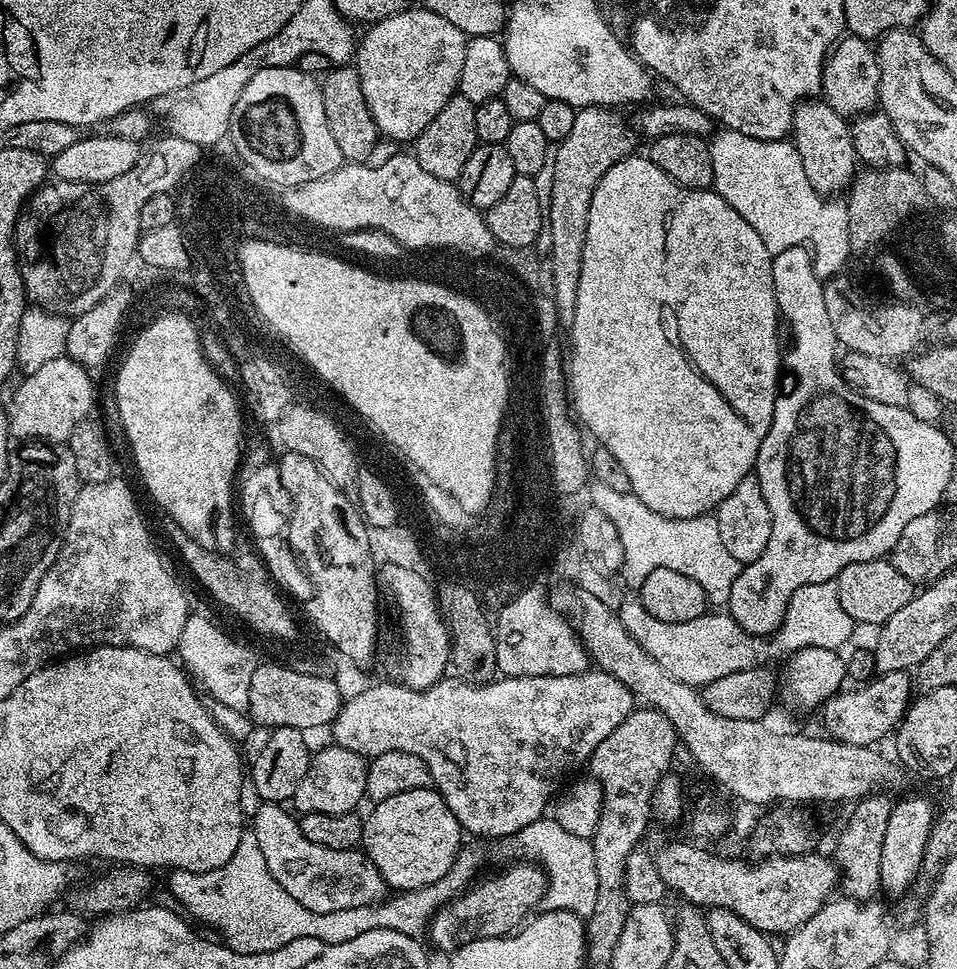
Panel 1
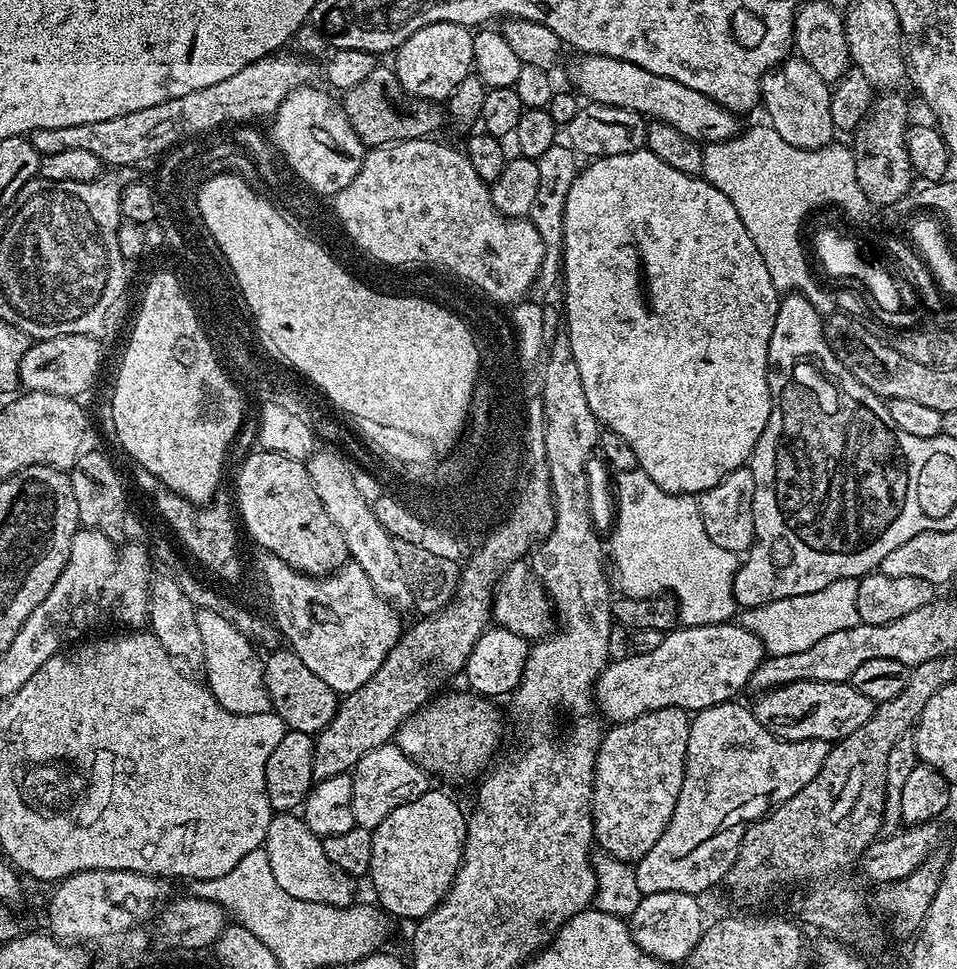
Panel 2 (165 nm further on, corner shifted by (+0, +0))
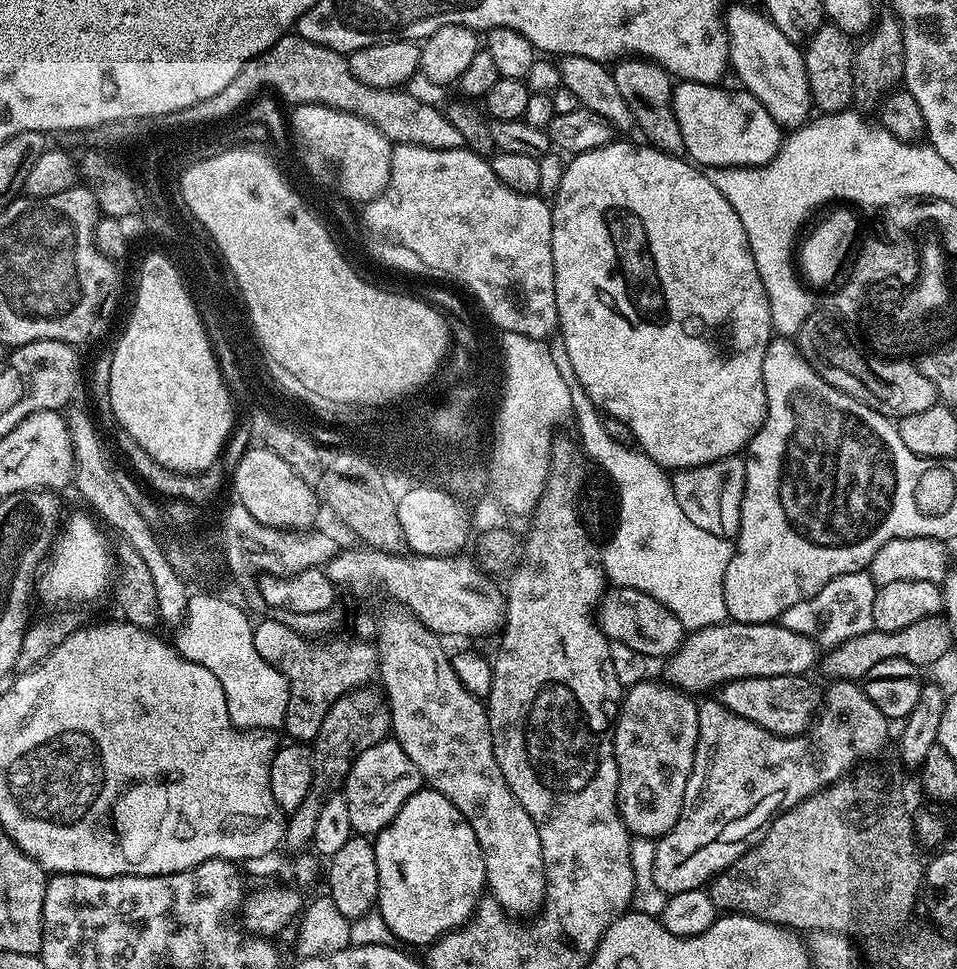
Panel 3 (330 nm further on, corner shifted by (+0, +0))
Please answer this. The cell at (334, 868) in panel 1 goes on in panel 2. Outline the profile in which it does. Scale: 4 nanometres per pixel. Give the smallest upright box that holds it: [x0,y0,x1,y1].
[262,811,357,908]

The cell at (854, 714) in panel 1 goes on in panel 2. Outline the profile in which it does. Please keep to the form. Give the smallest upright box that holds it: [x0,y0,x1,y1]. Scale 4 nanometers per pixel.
[754,682,874,740]

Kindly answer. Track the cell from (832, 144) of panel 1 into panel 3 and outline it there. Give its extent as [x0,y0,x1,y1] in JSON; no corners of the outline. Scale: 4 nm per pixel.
[722,4,814,126]

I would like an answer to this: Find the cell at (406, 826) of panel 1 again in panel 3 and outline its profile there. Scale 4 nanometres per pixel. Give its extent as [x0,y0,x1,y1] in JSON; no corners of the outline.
[374,787,486,946]

